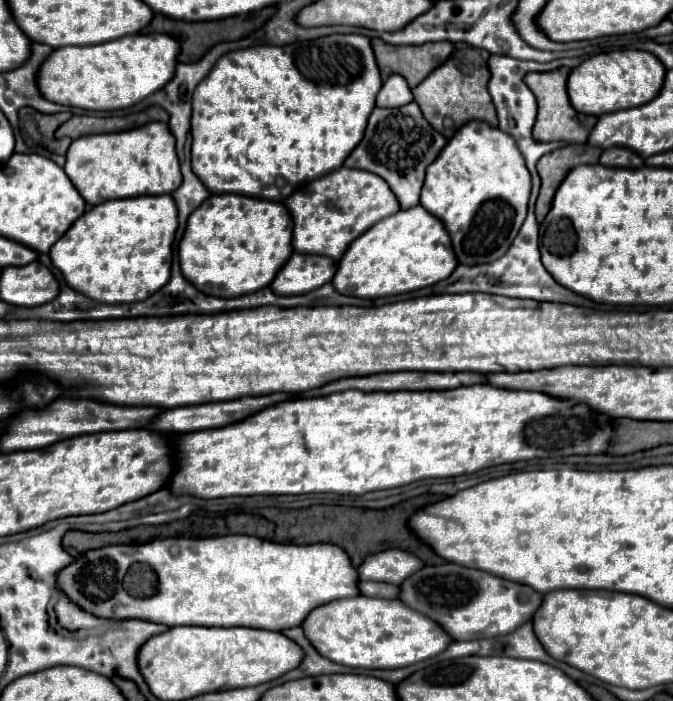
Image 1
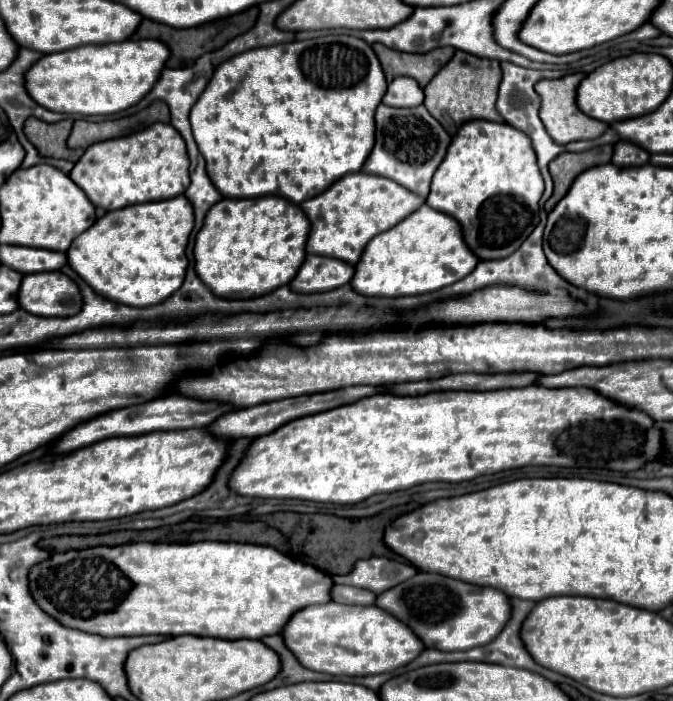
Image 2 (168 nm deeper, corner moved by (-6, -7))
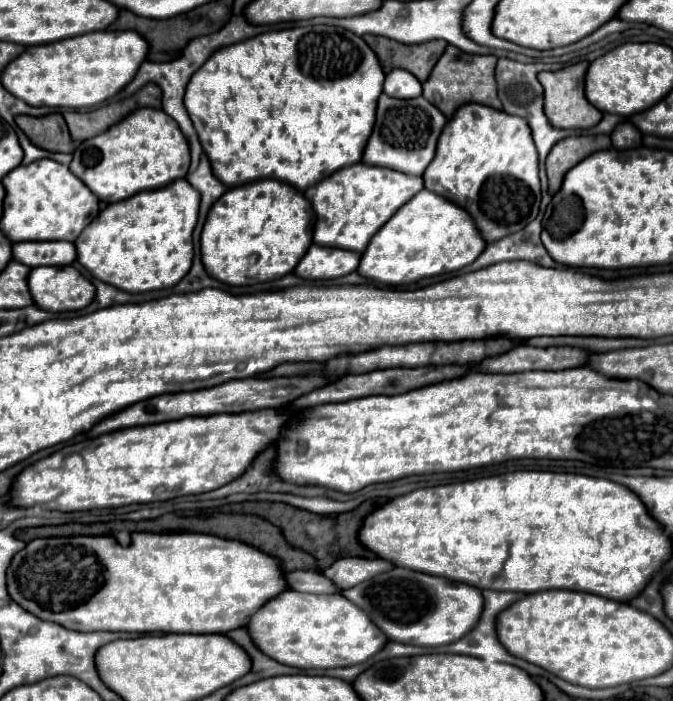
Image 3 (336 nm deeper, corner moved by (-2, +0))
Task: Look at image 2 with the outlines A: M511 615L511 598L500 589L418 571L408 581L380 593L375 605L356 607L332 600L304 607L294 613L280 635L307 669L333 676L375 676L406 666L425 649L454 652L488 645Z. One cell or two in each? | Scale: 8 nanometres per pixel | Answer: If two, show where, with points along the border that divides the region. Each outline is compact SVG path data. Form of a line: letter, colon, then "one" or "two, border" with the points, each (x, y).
A: two, border (375, 605), (388, 611), (405, 624), (426, 648)

